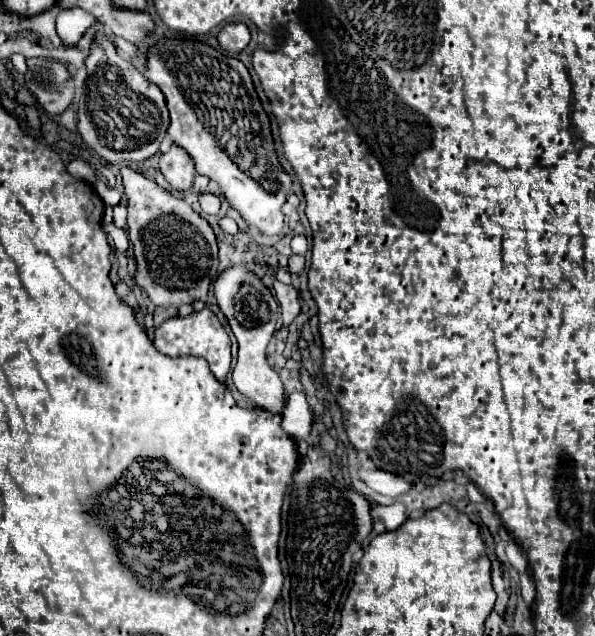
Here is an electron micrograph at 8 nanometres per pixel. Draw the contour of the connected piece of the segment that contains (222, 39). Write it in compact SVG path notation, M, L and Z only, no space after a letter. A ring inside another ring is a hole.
M242 22L226 24L218 34L218 44L228 54L238 54L248 46L248 42L250 42L250 30Z

